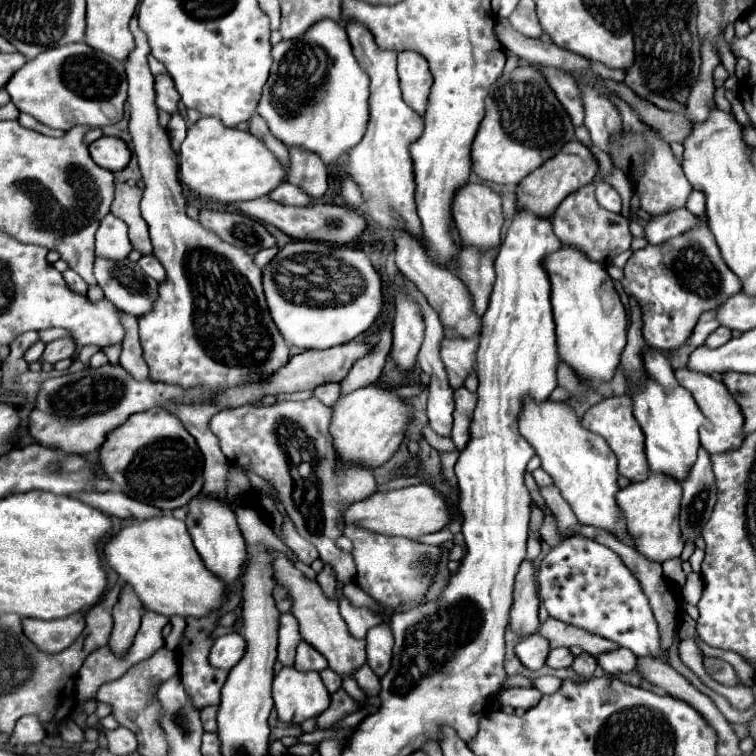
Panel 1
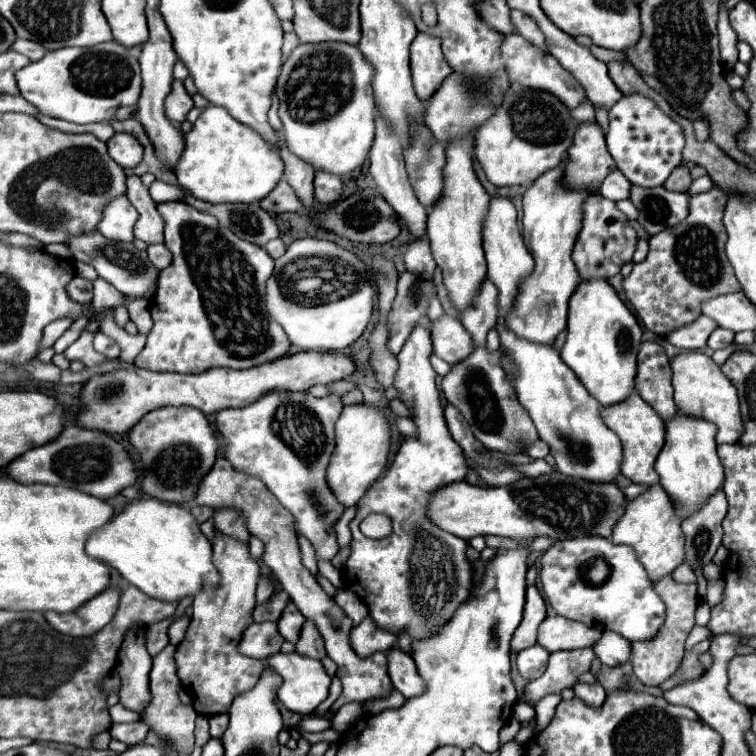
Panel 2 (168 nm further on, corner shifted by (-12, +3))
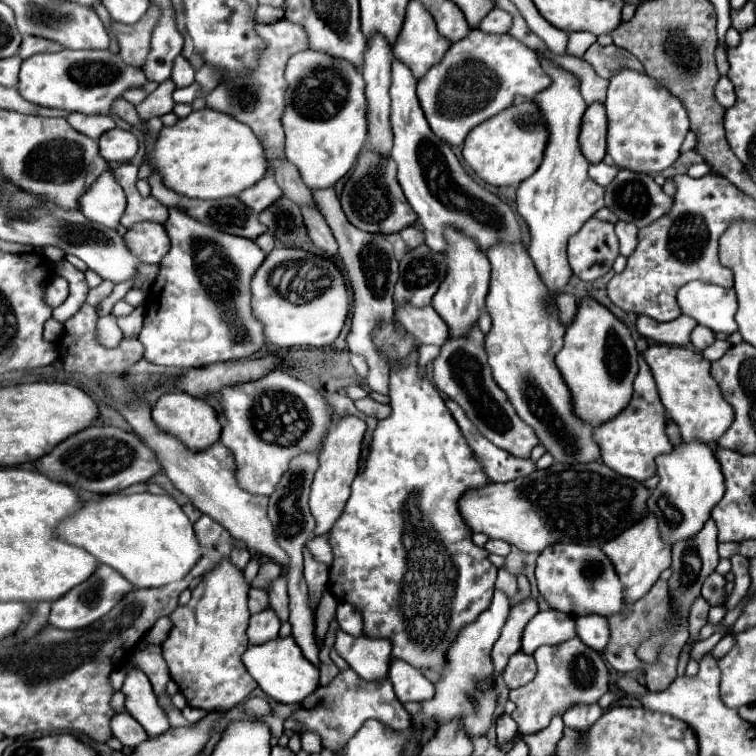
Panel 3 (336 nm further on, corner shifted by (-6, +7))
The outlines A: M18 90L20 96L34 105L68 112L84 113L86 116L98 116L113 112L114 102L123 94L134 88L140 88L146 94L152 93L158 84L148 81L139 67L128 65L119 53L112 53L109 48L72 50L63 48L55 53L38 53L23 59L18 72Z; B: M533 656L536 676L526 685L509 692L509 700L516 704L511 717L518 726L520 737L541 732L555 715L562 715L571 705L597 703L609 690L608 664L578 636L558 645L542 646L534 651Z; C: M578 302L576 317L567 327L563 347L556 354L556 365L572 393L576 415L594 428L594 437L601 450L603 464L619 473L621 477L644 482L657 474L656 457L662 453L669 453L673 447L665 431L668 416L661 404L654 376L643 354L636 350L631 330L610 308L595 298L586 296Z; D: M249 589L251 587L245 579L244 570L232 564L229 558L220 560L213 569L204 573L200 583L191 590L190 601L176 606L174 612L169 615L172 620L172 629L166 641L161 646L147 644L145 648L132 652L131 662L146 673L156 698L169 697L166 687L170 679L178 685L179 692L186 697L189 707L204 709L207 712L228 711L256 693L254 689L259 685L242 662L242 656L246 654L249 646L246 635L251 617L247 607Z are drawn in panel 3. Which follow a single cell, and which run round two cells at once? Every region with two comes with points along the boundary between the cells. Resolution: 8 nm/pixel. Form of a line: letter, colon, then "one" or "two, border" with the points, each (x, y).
A: one
B: one
C: two, border (639, 354), (636, 360), (638, 369), (632, 384), (632, 395), (627, 405), (594, 428)
D: two, border (161, 646), (161, 654), (171, 678)

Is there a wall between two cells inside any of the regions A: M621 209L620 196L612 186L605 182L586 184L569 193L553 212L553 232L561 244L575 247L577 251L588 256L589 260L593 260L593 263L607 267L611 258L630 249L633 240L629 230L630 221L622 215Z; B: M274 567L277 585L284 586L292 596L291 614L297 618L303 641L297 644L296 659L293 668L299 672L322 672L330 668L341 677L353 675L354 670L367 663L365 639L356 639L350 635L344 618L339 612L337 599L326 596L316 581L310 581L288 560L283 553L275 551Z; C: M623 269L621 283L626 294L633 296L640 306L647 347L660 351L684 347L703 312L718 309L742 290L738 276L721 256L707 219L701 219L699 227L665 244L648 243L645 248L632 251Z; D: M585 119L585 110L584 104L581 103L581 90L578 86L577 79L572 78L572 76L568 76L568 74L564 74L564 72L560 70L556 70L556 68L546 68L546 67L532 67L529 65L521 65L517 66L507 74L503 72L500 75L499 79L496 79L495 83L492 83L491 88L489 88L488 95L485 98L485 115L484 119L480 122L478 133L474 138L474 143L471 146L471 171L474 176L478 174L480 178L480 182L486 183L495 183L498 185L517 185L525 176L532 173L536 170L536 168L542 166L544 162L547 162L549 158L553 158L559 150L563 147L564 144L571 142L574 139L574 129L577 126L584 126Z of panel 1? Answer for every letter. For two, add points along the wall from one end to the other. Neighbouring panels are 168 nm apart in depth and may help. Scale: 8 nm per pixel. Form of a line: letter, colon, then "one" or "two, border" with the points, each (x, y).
A: two, border (595, 183), (594, 194), (597, 201), (604, 208), (620, 213)
B: two, border (303, 641), (305, 640), (310, 643), (323, 656), (328, 666)
C: one
D: two, border (539, 68), (544, 79), (575, 126)

